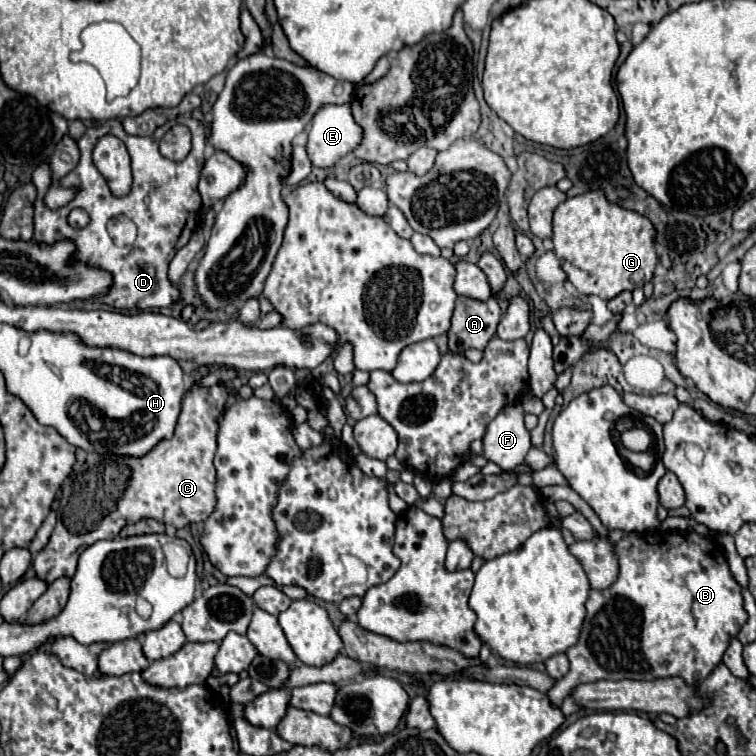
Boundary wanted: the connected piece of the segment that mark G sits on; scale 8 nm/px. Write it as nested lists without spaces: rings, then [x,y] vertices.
[[[602,189],[560,203],[554,211],[552,225],[554,253],[562,259],[568,281],[582,295],[598,295],[608,301],[622,291],[632,291],[652,281],[660,261],[654,245],[656,227],[648,217],[606,201]]]

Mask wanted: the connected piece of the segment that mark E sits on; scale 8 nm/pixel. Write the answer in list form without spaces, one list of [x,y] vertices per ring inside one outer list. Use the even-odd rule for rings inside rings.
[[[324,105],[312,119],[312,129],[308,135],[308,155],[316,167],[334,167],[344,155],[352,153],[364,137],[364,129],[354,121],[350,105]]]

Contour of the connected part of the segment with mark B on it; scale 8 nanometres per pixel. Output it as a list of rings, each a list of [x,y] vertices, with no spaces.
[[[628,533],[626,539],[616,543],[616,553],[620,561],[620,575],[612,587],[604,591],[590,591],[582,635],[578,643],[566,651],[570,671],[548,691],[552,705],[560,705],[574,687],[600,679],[652,681],[658,677],[678,675],[690,685],[702,683],[722,661],[728,641],[736,637],[738,629],[746,623],[742,593],[728,569],[724,551],[716,545],[716,541],[698,533]]]

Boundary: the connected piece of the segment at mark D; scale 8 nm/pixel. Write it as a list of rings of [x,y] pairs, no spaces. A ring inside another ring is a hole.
[[[182,115],[176,121],[168,121],[166,125],[158,127],[154,135],[148,137],[138,137],[138,135],[128,135],[122,127],[120,119],[108,119],[102,125],[90,123],[86,127],[86,133],[76,141],[80,147],[80,161],[78,165],[60,179],[60,185],[64,187],[78,187],[78,195],[74,201],[64,205],[58,211],[48,209],[42,203],[44,193],[52,185],[52,171],[50,165],[38,165],[32,173],[32,183],[38,189],[38,197],[34,203],[34,239],[44,241],[48,245],[54,245],[58,241],[72,241],[76,245],[76,251],[72,255],[72,261],[80,261],[88,267],[104,269],[112,275],[112,285],[110,289],[94,297],[94,301],[104,303],[114,307],[116,311],[122,309],[162,309],[162,307],[172,307],[182,299],[180,289],[168,279],[168,265],[176,255],[176,243],[188,223],[190,217],[198,217],[202,211],[202,197],[198,193],[198,181],[200,181],[200,171],[204,165],[204,147],[206,147],[206,127],[194,119],[192,115]],[[180,119],[184,119],[184,125],[190,127],[192,131],[192,151],[182,163],[174,163],[166,157],[160,155],[158,151],[158,141],[164,137],[164,133],[174,127]],[[104,135],[116,135],[120,141],[124,141],[130,159],[132,159],[132,191],[124,197],[114,197],[102,177],[102,173],[96,169],[92,161],[92,149],[96,141]],[[150,193],[150,203],[146,203],[146,195]],[[72,207],[82,207],[90,215],[90,223],[84,229],[74,229],[68,225],[68,213]],[[116,215],[126,215],[132,219],[138,227],[138,237],[132,245],[118,247],[114,245],[112,237],[106,231],[106,223],[116,217]]]

